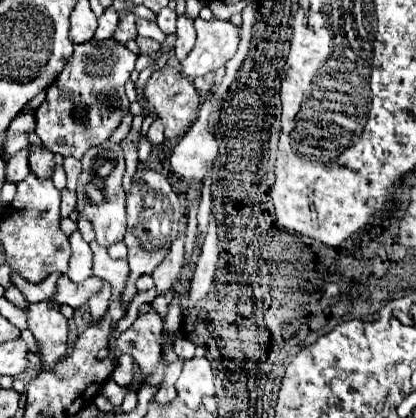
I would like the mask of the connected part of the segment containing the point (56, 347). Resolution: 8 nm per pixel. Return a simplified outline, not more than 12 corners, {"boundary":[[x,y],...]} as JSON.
{"boundary":[[53,299],[29,305],[43,363],[67,351],[67,319]]}

